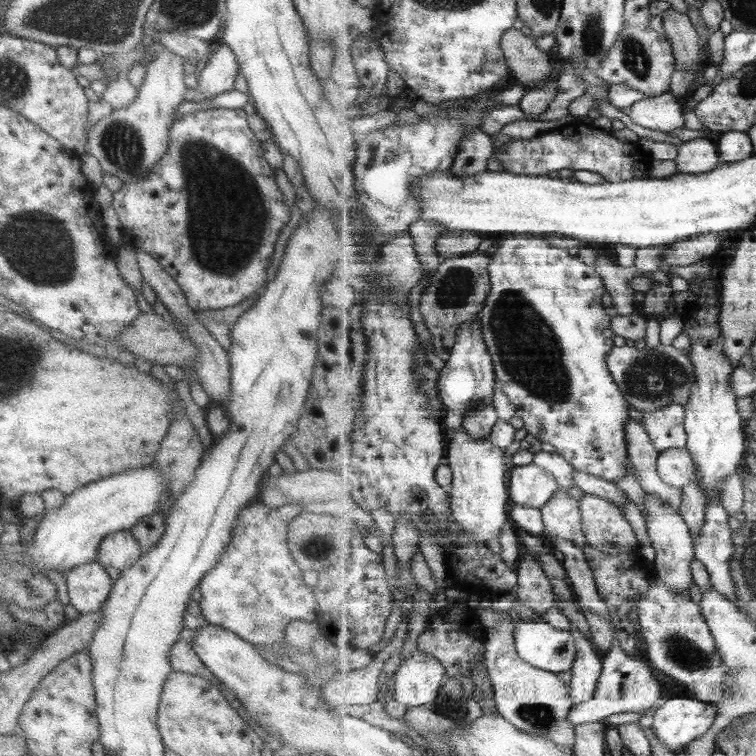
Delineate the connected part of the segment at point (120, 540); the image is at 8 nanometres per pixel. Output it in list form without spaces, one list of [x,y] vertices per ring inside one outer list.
[[[130,530],[108,534],[98,546],[96,561],[104,568],[114,566],[123,571],[141,557],[140,545]]]

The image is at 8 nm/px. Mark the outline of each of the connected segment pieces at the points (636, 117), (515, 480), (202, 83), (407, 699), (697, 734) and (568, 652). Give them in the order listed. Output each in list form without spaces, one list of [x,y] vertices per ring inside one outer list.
[[[670,90],[659,97],[646,96],[645,99],[634,103],[626,113],[633,122],[644,128],[671,133],[686,127],[684,108],[684,100],[678,99]]]
[[[532,462],[514,466],[510,490],[514,505],[542,509],[561,492],[561,486],[554,474]]]
[[[216,41],[212,57],[206,63],[205,69],[197,73],[198,87],[194,90],[204,93],[204,100],[214,99],[234,89],[240,70],[234,51],[228,45]]]
[[[416,650],[398,668],[395,697],[407,708],[434,702],[441,693],[447,670],[442,660],[427,651]]]
[[[672,697],[649,720],[654,734],[675,754],[702,738],[718,718],[717,704]]]
[[[544,620],[520,621],[516,641],[526,662],[556,674],[573,670],[579,654],[579,643],[572,631],[560,630]]]

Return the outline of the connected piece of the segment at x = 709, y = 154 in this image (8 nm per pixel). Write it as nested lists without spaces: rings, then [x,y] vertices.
[[[698,138],[680,146],[680,154],[677,159],[679,174],[702,174],[713,172],[721,164],[721,152],[718,143]]]

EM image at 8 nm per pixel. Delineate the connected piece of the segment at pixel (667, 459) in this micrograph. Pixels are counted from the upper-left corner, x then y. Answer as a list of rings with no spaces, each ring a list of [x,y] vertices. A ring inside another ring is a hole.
[[[688,447],[671,448],[661,452],[658,470],[666,484],[685,488],[697,476],[696,461]]]

